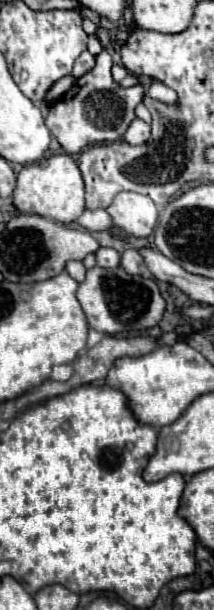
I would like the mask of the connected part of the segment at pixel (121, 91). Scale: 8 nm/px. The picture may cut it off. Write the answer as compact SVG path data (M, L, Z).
M102 50L96 56L96 66L88 74L78 78L76 84L50 106L50 112L46 116L46 126L68 154L82 152L84 148L94 144L120 140L126 128L130 126L130 122L136 118L134 108L142 100L144 88L142 86L120 88L112 80L110 68L112 68L112 56L106 50Z

